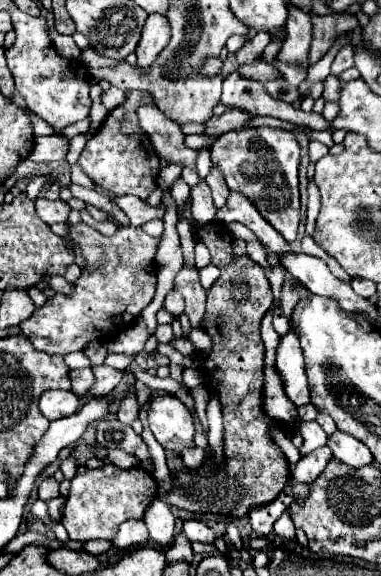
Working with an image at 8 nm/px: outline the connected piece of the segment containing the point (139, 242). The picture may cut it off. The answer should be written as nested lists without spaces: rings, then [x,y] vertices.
[[[78,223],[78,225],[70,225],[70,237],[74,241],[80,243],[82,255],[86,257],[86,267],[82,269],[82,273],[94,269],[92,275],[82,275],[76,283],[74,283],[74,295],[56,295],[54,299],[48,299],[44,307],[36,309],[34,315],[30,319],[26,319],[24,323],[20,323],[22,333],[32,341],[32,345],[38,351],[50,353],[50,355],[64,355],[64,353],[72,353],[72,351],[82,351],[90,341],[100,339],[100,341],[110,341],[120,333],[120,325],[130,325],[132,317],[136,317],[154,297],[156,291],[156,267],[154,267],[154,255],[156,255],[156,247],[158,247],[158,239],[150,237],[146,231],[142,231],[142,227],[120,227],[116,231],[114,237],[104,237],[100,235],[96,229],[88,227],[86,223]]]

